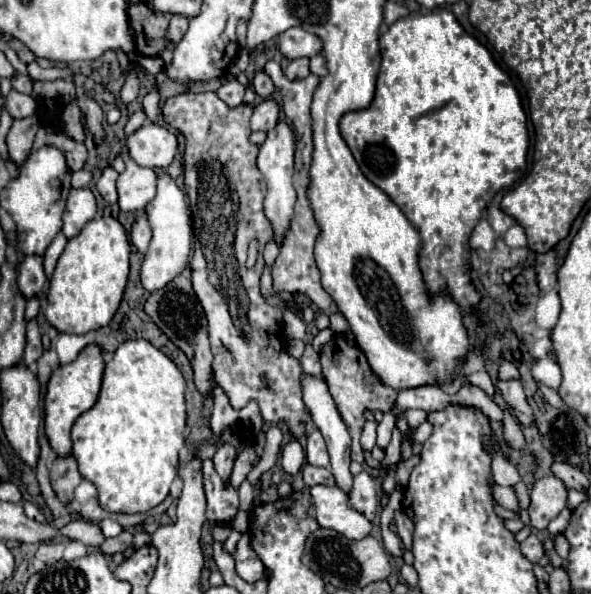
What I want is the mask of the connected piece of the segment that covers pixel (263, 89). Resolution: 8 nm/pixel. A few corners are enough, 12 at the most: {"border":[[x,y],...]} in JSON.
{"border":[[263,70],[255,72],[251,84],[261,98],[271,98],[275,90]]}

